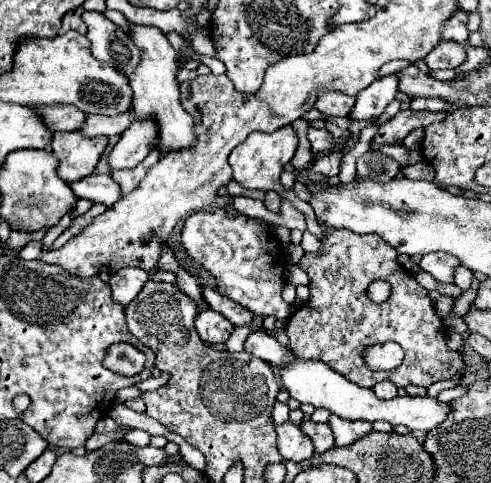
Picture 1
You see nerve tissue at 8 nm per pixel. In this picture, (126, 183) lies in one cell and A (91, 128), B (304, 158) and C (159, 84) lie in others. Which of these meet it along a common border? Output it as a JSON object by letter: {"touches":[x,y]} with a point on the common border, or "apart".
{"A":"apart","B":"apart","C":{"touches":[158,150]}}

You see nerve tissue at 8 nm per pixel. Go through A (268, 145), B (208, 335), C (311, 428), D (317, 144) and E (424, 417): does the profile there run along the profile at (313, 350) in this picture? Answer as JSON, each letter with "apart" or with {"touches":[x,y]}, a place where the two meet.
{"A":{"touches":[324,232]},"B":"apart","C":"apart","D":"apart","E":{"touches":[333,370]}}

